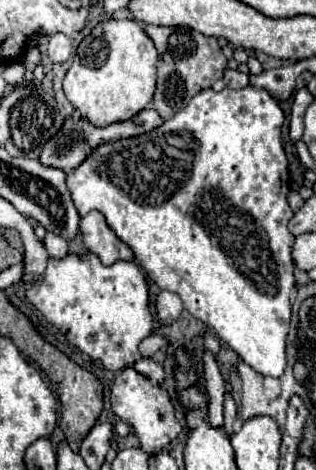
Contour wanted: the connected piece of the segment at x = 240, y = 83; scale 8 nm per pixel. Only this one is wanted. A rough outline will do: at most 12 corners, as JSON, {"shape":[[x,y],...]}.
{"shape":[[224,70],[228,88],[246,88],[248,74],[238,70]]}

